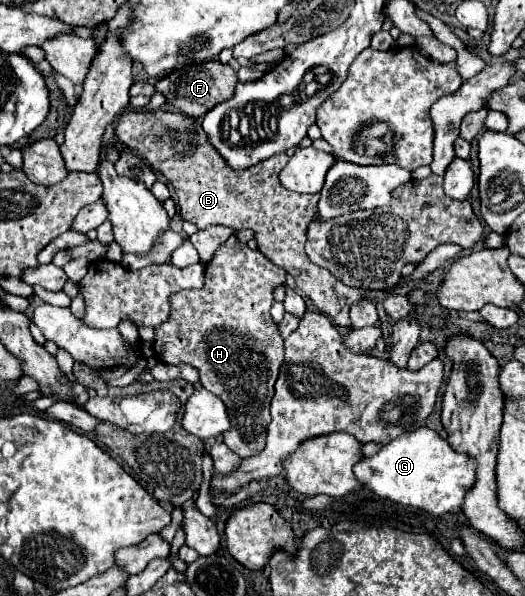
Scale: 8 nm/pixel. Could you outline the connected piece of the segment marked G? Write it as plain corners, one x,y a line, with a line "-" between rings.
428,427
400,435
396,441
384,445
376,455
364,457
354,465
356,481
382,499
422,509
430,515
444,515
460,511
464,493
472,487
476,463
462,453
454,453
446,439

